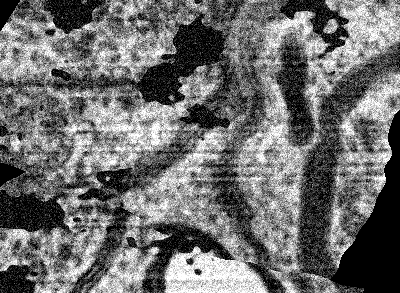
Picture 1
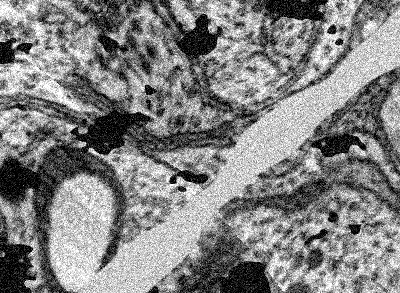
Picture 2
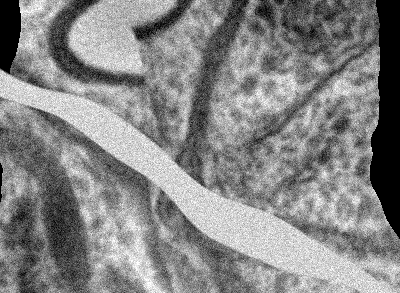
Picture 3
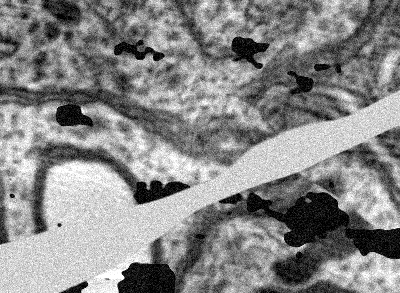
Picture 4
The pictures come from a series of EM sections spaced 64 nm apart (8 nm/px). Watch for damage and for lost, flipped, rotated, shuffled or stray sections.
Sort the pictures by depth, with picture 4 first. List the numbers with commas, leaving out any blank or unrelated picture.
4, 1, 3, 2

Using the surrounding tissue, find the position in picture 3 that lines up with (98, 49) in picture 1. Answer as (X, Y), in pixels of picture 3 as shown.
(323, 126)

